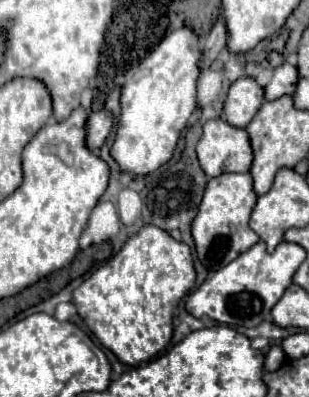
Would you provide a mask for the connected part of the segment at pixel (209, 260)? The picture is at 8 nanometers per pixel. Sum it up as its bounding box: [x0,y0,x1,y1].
[193,172,259,272]

